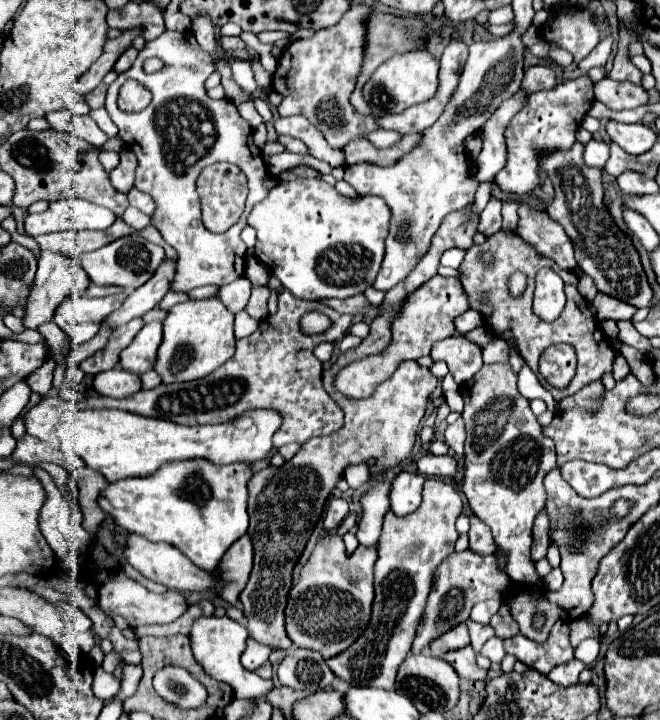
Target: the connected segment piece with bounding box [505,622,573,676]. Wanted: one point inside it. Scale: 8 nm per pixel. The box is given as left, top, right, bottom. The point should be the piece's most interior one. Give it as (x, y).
(544, 657)

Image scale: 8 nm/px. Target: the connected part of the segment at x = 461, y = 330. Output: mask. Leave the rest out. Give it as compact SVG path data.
M467 310L467 312L463 312L463 314L457 318L457 322L455 322L455 332L457 332L457 334L467 334L469 330L473 330L473 328L477 328L477 326L481 326L481 324L483 324L481 314L475 312L475 310Z

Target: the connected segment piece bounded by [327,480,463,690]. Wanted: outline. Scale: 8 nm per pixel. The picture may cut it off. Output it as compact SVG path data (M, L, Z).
M425 480L423 504L413 514L401 518L387 512L379 538L379 558L375 562L375 600L369 628L365 628L361 640L355 640L349 650L327 660L337 678L351 686L395 688L397 668L411 650L417 624L431 592L433 574L437 566L455 552L455 542L459 538L455 520L461 510L461 496L451 484Z

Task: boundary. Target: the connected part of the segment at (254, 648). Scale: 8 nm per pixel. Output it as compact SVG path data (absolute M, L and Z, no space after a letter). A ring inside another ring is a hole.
M249 638L247 640L247 650L241 656L241 664L249 672L255 672L259 666L263 666L269 660L269 654L271 654L271 648L267 648L267 646L255 642L253 638Z

